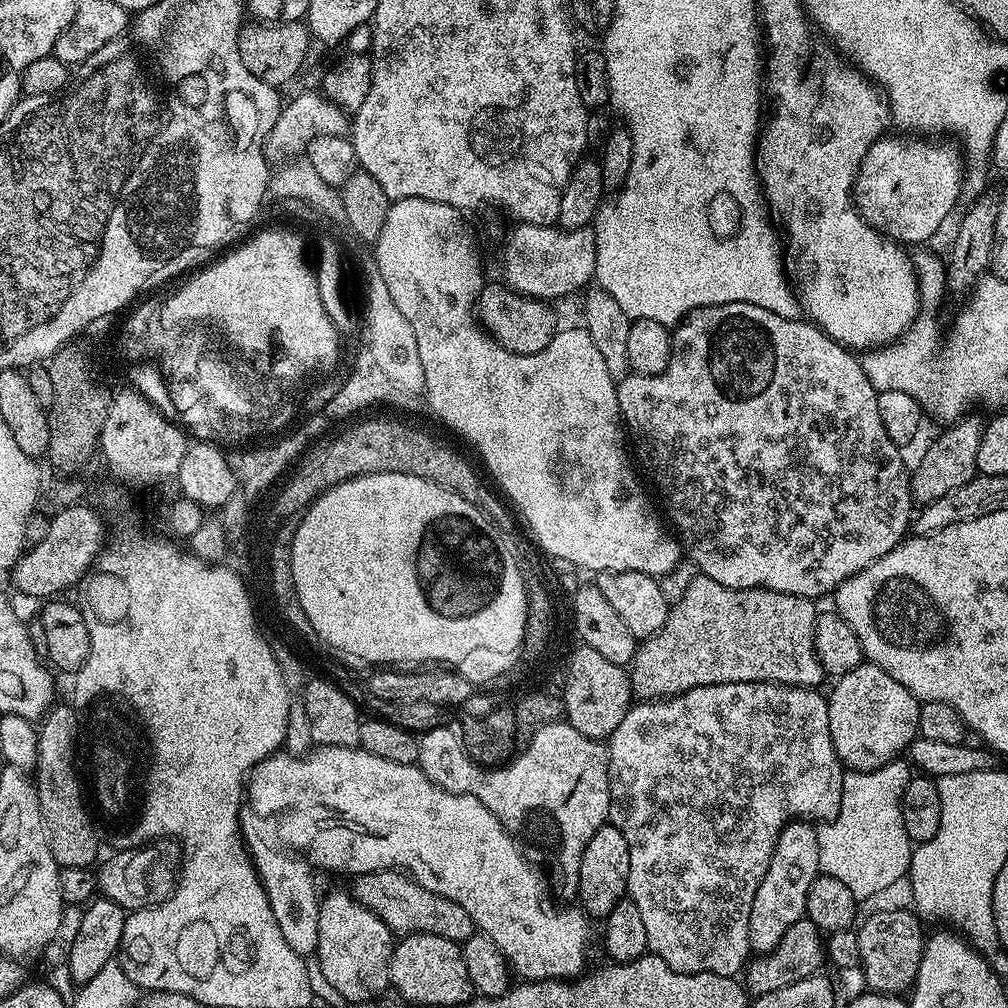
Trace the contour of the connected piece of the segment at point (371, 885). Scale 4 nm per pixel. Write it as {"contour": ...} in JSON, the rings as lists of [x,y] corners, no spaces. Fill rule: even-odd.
{"contour":[[[403,871],[365,872],[357,875],[355,880],[356,899],[378,918],[382,918],[382,922],[386,922],[386,926],[397,937],[430,934],[463,942],[474,934],[472,918],[462,906],[458,906],[458,902],[450,902],[450,898],[442,898],[442,894],[426,890]]]}

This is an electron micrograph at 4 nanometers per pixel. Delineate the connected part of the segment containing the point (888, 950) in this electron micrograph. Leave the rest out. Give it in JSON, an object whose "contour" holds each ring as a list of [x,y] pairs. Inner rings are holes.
{"contour":[[[892,908],[889,912],[876,912],[858,928],[860,938],[860,965],[864,980],[873,992],[904,994],[916,983],[920,959],[924,957],[926,941],[921,917],[915,911]]]}

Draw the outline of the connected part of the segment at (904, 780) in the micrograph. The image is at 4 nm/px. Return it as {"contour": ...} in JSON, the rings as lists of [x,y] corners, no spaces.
{"contour":[[[900,758],[869,772],[845,771],[838,814],[819,825],[820,871],[850,886],[857,901],[864,902],[907,877],[914,841],[906,834],[900,803],[909,779],[909,765]]]}

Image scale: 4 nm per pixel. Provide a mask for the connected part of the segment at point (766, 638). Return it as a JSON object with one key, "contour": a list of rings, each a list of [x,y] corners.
{"contour":[[[699,574],[689,584],[680,600],[671,605],[666,622],[656,636],[637,647],[630,665],[632,694],[637,701],[666,700],[702,686],[733,684],[734,682],[762,682],[785,684],[791,688],[816,688],[826,673],[814,646],[817,605],[811,600],[771,592],[765,588],[731,588]]]}

